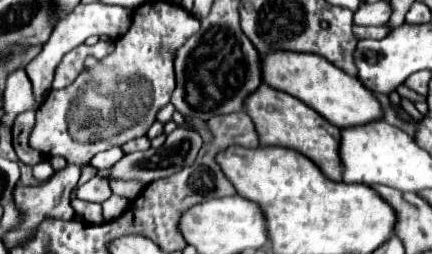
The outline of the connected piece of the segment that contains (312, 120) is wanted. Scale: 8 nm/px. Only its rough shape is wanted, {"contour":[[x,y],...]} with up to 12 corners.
{"contour":[[267,83],[245,109],[261,145],[295,149],[341,181],[341,129]]}

